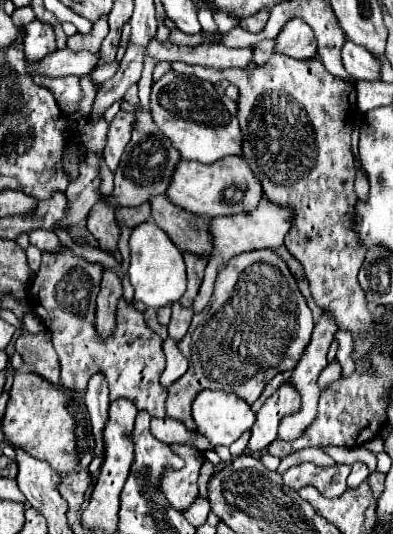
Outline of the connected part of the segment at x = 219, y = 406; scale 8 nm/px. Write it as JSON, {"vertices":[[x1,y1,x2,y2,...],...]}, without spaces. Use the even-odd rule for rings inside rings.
{"vertices":[[201,391,193,405,193,419,201,435,213,445,229,447,255,423,247,401,225,391]]}

